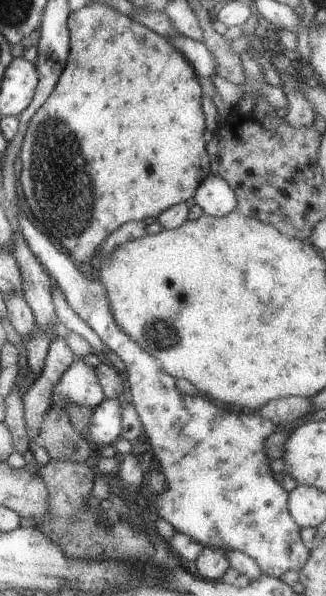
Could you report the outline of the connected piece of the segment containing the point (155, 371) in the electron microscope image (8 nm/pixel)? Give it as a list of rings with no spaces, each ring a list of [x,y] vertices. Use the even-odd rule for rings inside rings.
[[[20,210],[18,215],[20,230],[25,241],[50,273],[54,284],[59,286],[65,295],[68,305],[99,335],[102,343],[114,351],[125,365],[128,384],[129,401],[133,403],[141,420],[144,435],[160,463],[160,471],[167,480],[164,492],[155,497],[158,517],[166,519],[177,533],[187,534],[204,547],[222,550],[239,550],[257,562],[263,574],[279,578],[289,569],[299,571],[309,559],[310,548],[303,544],[299,532],[301,528],[293,521],[288,510],[288,492],[273,477],[269,467],[264,441],[277,426],[271,421],[253,413],[229,413],[217,407],[209,398],[195,392],[183,394],[175,384],[176,379],[162,370],[159,362],[148,351],[145,351],[134,339],[131,339],[119,324],[111,311],[110,301],[105,286],[99,280],[89,280],[78,270],[78,265],[65,249],[57,247],[45,233],[42,233]]]

